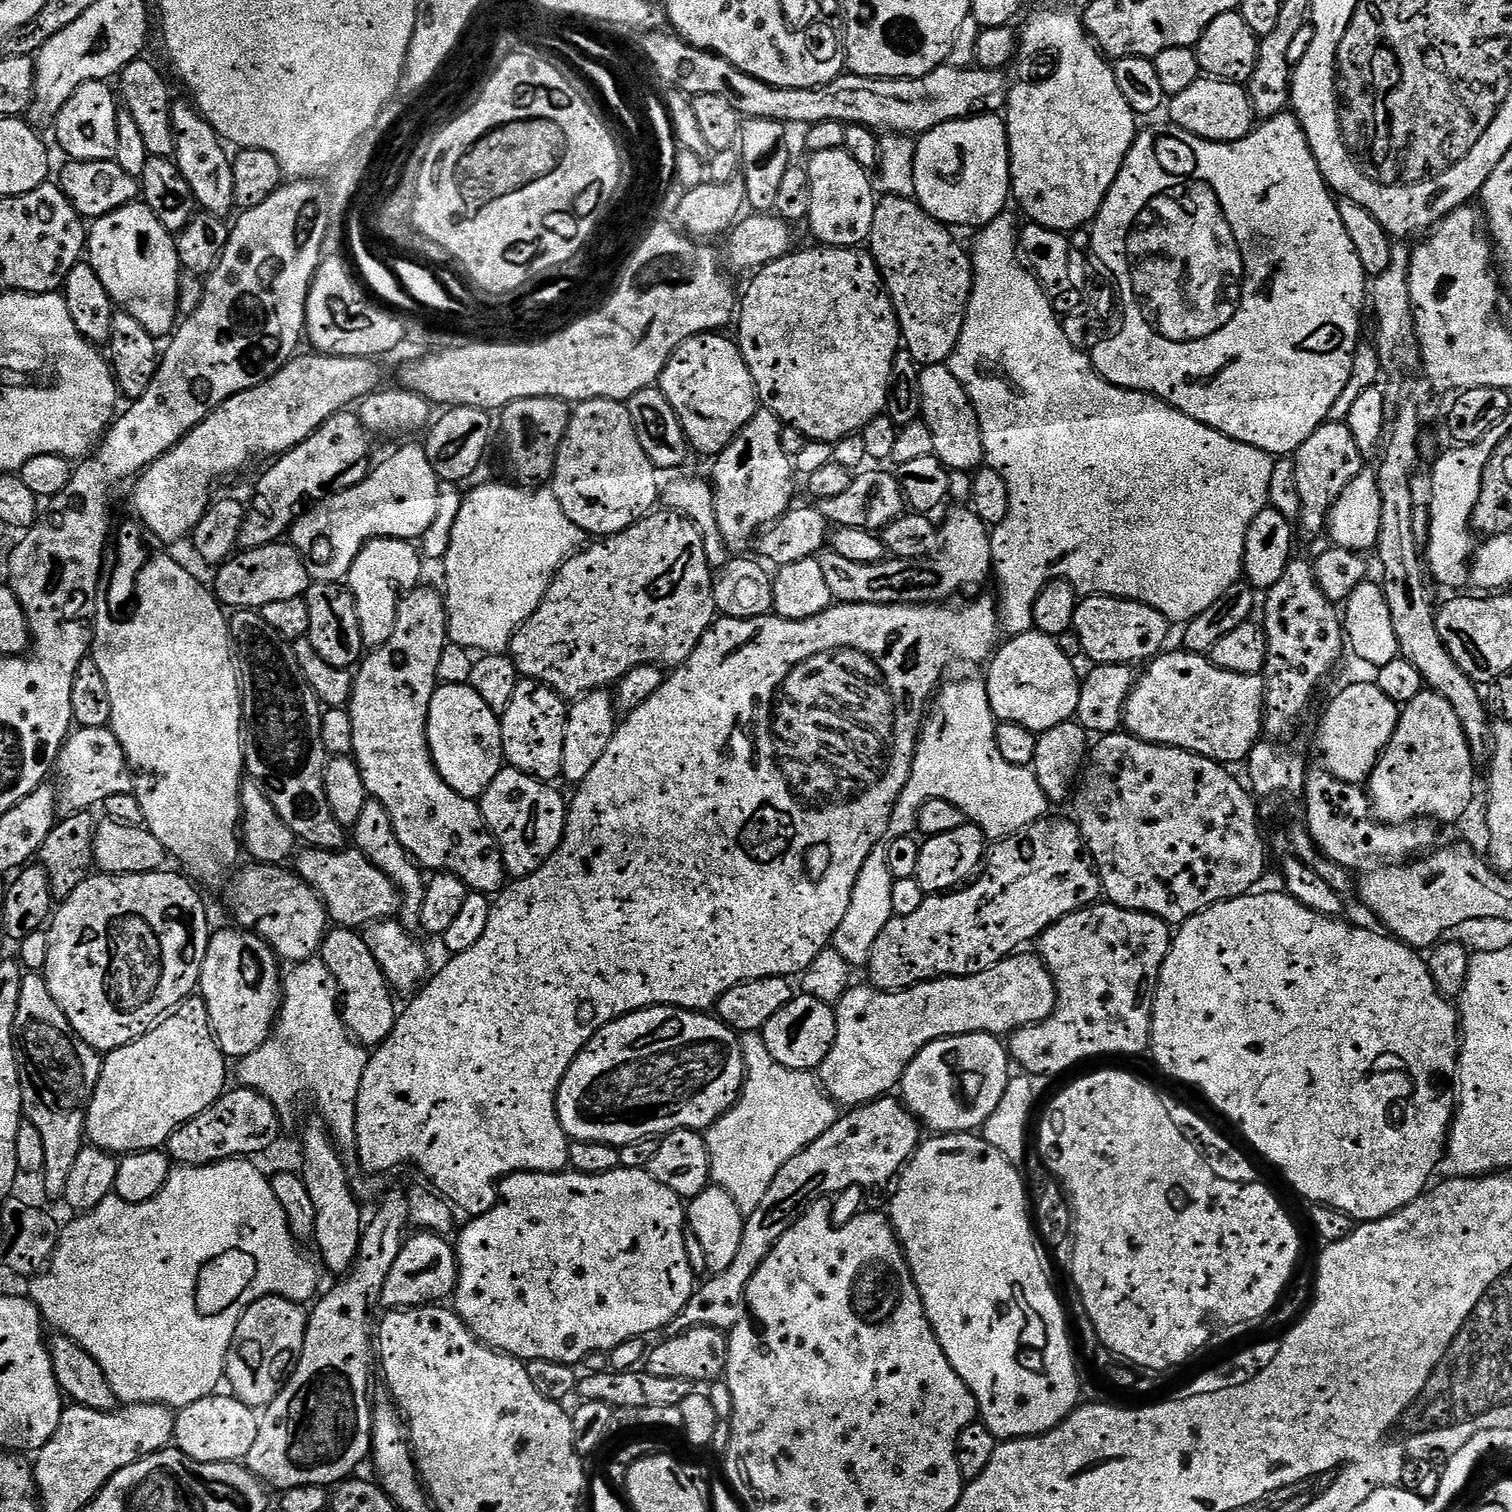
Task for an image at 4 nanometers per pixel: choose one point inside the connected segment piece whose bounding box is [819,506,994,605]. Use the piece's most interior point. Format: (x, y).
(967, 550)

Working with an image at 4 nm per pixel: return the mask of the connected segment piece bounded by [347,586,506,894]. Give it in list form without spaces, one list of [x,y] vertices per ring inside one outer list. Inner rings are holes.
[[[416,586],[411,589],[412,592],[408,597],[403,597],[398,606],[398,614],[394,622],[394,634],[380,648],[373,648],[361,659],[358,665],[358,671],[355,673],[352,682],[352,698],[347,705],[347,710],[352,716],[354,722],[354,746],[351,755],[354,757],[356,765],[360,767],[360,777],[366,786],[369,797],[377,800],[388,812],[390,822],[394,826],[394,834],[398,834],[398,842],[402,842],[402,846],[407,850],[408,855],[416,861],[421,869],[431,870],[439,869],[442,872],[449,872],[460,879],[461,882],[469,890],[474,892],[482,892],[485,894],[496,894],[505,887],[506,869],[504,867],[504,855],[500,849],[500,843],[494,838],[494,834],[488,829],[488,823],[484,820],[484,815],[480,813],[480,806],[477,801],[468,800],[462,794],[455,792],[450,785],[446,783],[438,774],[436,764],[432,760],[432,752],[428,748],[428,711],[430,710],[430,698],[434,698],[438,681],[438,661],[442,659],[442,650],[450,641],[448,638],[448,609],[446,600],[443,595],[440,596],[432,588],[424,588],[425,586]]]

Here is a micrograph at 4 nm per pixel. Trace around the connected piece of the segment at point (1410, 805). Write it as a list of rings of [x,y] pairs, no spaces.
[[[1425,690],[1403,705],[1400,721],[1370,777],[1376,819],[1386,824],[1431,818],[1452,824],[1468,812],[1476,796],[1476,768],[1454,706],[1438,692]]]

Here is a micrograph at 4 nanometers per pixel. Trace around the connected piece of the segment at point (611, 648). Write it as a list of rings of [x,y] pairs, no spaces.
[[[653,511],[644,519],[636,521],[626,531],[617,532],[615,536],[601,539],[599,542],[589,543],[587,547],[571,556],[558,569],[548,592],[544,595],[544,600],[538,606],[538,610],[534,610],[532,617],[513,634],[510,645],[512,661],[516,663],[516,670],[523,679],[536,680],[540,684],[545,684],[572,702],[590,692],[598,692],[615,685],[620,677],[626,675],[630,670],[634,670],[634,666],[659,664],[665,670],[675,670],[686,662],[686,658],[690,658],[690,654],[696,649],[700,639],[707,634],[708,629],[717,619],[718,613],[712,593],[713,583],[714,569],[708,564],[703,535],[696,528],[694,522],[676,511]]]

